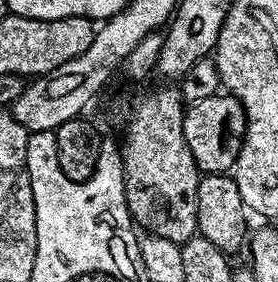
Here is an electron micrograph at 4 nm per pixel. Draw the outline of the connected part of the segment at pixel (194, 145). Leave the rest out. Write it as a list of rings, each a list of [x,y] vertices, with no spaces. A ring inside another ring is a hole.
[[[231,94],[202,98],[202,102],[188,104],[184,113],[186,146],[190,146],[196,167],[204,174],[224,174],[235,169],[247,129],[248,119],[242,102]]]

